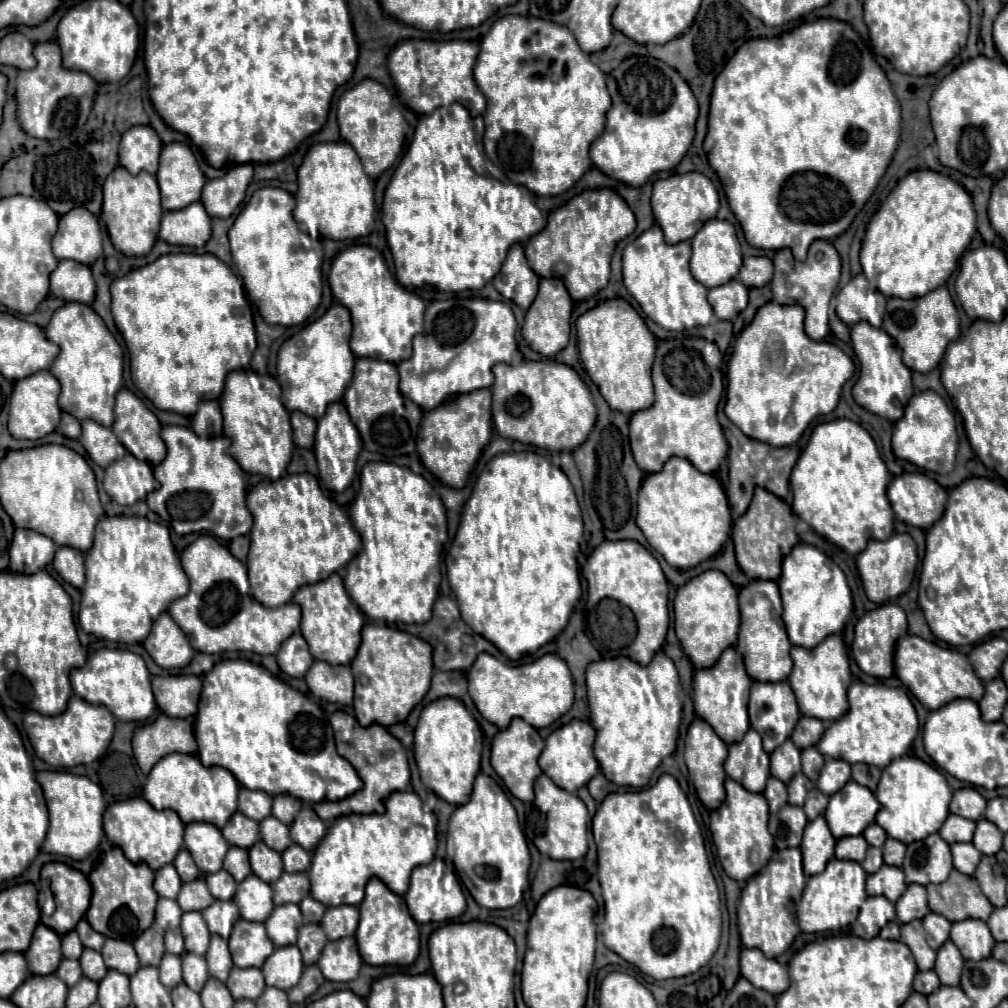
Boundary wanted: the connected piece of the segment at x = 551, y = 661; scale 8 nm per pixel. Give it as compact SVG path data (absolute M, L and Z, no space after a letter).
M480 653L468 671L468 693L480 715L498 729L506 729L514 717L522 717L536 729L542 729L572 707L574 681L566 661L558 655L544 655L522 665L508 665L488 653Z

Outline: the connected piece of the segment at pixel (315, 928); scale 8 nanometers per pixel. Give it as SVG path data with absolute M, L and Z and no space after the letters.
M302 925L296 945L302 953L302 961L306 967L314 965L318 961L326 941L328 941L328 937L320 925Z

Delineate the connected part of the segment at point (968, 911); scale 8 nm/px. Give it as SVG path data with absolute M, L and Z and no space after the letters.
M952 869L950 877L942 885L928 885L928 905L934 913L944 915L948 921L982 919L986 921L994 907L978 887L978 881L970 875Z

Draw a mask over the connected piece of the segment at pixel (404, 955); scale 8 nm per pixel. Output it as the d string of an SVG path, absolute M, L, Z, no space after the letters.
M372 877L366 885L366 897L360 911L360 925L356 929L358 949L362 953L364 963L368 965L400 965L408 967L416 961L420 951L420 933L418 923L410 917L404 897L392 893L380 879Z

